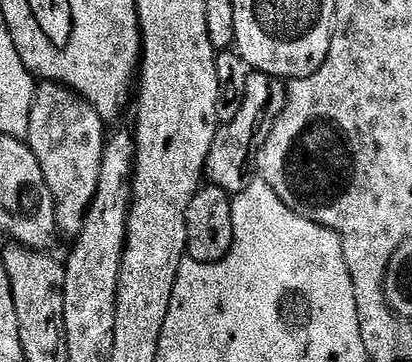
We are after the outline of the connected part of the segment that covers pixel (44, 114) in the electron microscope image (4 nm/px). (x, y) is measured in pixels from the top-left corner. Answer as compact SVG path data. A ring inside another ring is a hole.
M41 81L33 90L33 102L29 115L29 149L39 159L39 167L43 171L43 179L49 188L49 197L55 203L55 219L57 228L62 234L66 233L69 239L76 238L85 222L85 212L93 201L95 187L99 181L99 167L101 166L102 152L107 140L106 122L102 117L79 96L78 93L59 84L58 81Z

